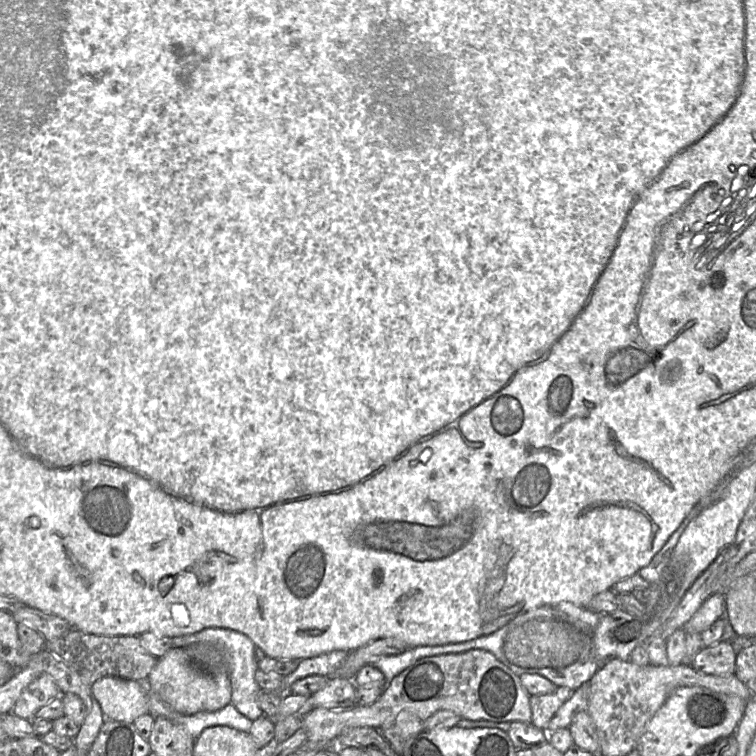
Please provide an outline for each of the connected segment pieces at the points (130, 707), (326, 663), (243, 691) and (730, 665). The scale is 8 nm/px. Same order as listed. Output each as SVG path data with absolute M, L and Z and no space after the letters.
M108 676L92 683L91 690L107 719L133 723L139 716L149 713L149 691L140 681Z
M336 650L312 658L300 660L297 668L283 677L284 692L292 683L310 675L331 676L348 655L348 651Z
M207 628L195 634L183 635L180 637L172 638L172 648L186 647L194 643L212 643L223 652L227 667L228 674L231 681L231 704L245 717L251 721L258 719L264 715L263 711L258 707L256 702L257 693L261 688L255 680L255 673L258 670L257 657L255 655L256 646L242 633L226 629L226 628Z
M721 640L712 646L703 647L690 666L705 674L729 676L735 673L737 651L731 641Z

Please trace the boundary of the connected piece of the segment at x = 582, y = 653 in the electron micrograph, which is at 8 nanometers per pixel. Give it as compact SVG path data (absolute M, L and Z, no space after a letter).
M570 602L543 605L517 615L489 635L460 643L408 648L398 654L381 656L371 664L383 672L388 684L421 658L483 649L491 652L518 676L525 673L538 674L557 687L564 686L574 691L587 683L601 667L593 650L593 632L600 617L601 614L575 606Z

